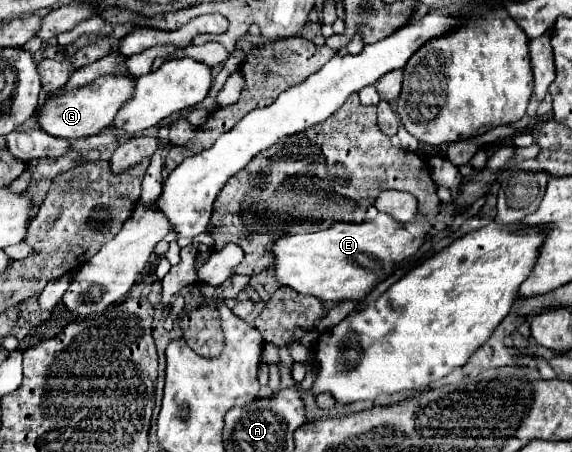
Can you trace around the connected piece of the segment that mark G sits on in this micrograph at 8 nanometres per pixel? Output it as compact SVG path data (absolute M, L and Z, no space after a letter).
M105 75L95 79L93 83L67 91L55 99L45 99L39 111L39 125L43 131L63 139L77 139L87 135L97 135L99 131L113 125L117 111L133 99L135 93L135 77L131 75Z

